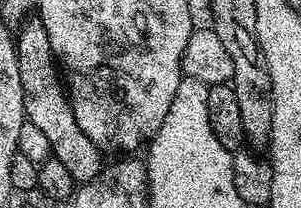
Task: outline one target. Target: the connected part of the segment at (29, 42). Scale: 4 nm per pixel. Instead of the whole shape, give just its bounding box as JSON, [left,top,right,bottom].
[16,16,104,183]

